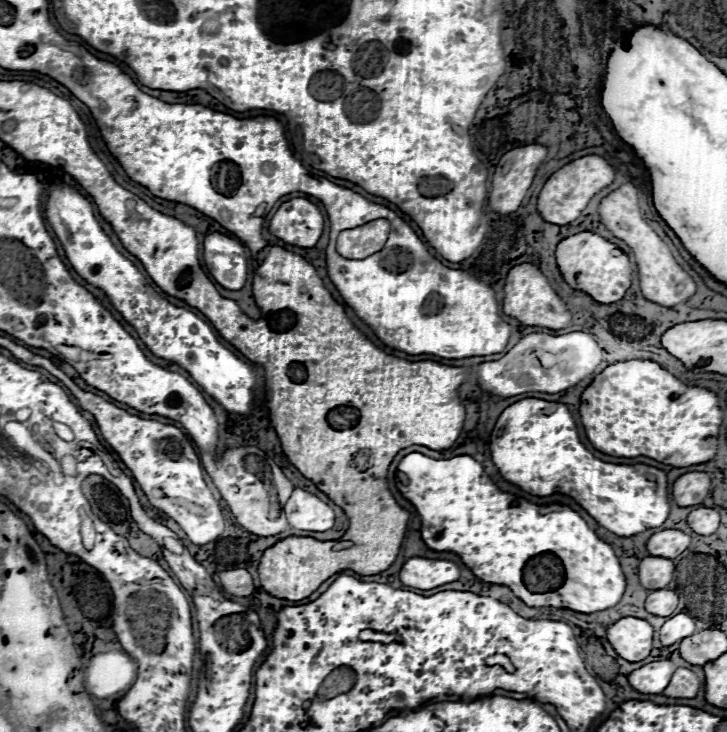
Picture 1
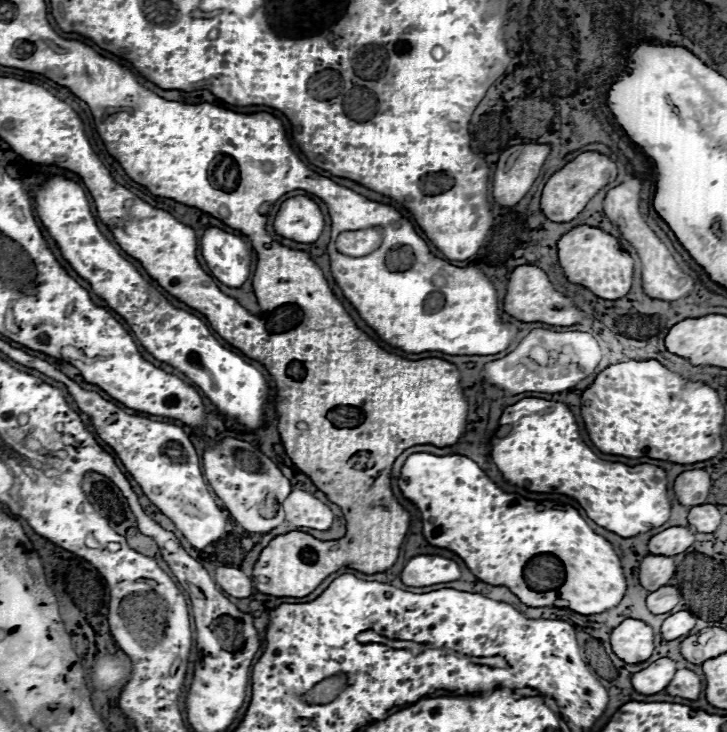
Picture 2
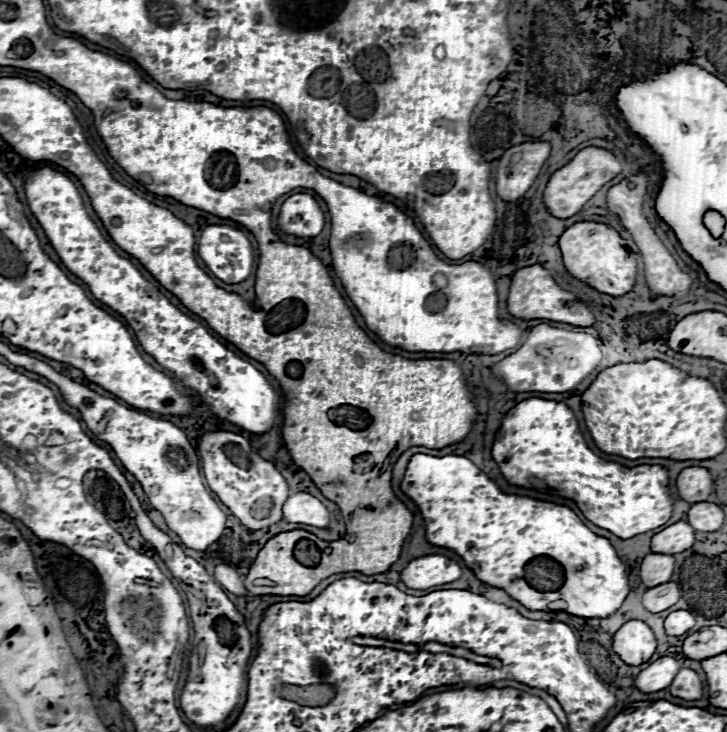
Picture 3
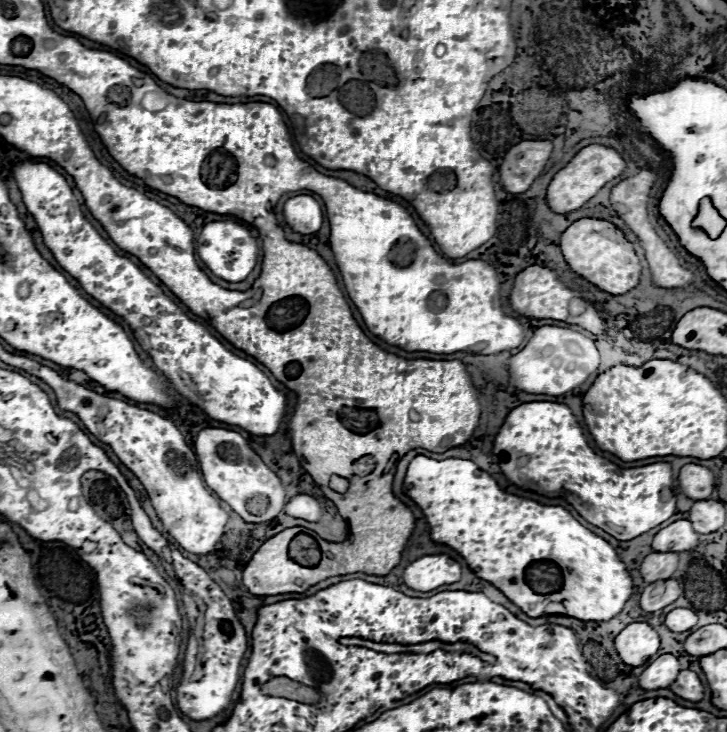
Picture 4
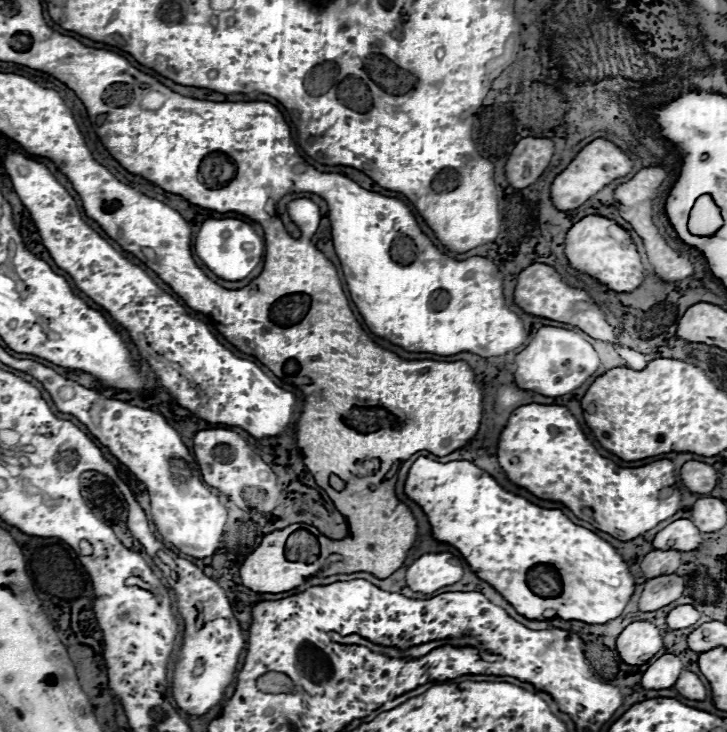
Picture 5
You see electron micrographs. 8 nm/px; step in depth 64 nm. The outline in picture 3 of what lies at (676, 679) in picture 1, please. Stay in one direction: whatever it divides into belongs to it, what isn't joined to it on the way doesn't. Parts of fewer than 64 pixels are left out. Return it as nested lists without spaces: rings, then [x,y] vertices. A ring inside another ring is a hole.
[[[680,668],[680,672],[676,674],[676,678],[668,686],[668,690],[672,696],[684,698],[684,700],[698,700],[702,696],[702,682],[694,670]]]

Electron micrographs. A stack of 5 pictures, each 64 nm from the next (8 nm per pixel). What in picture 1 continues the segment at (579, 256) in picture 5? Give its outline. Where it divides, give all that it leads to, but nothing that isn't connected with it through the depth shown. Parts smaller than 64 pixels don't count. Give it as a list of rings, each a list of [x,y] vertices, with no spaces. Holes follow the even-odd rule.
[[[578,232],[564,238],[556,248],[556,260],[566,284],[572,286],[574,290],[586,292],[598,304],[618,302],[624,298],[626,290],[630,288],[632,268],[630,268],[628,256],[598,234]]]

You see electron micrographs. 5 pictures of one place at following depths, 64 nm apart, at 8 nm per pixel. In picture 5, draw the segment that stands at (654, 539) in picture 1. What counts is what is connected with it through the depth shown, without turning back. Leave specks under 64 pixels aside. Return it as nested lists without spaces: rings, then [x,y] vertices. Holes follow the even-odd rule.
[[[682,518],[668,524],[664,530],[656,534],[654,548],[676,548],[678,552],[690,552],[690,550],[696,550],[700,542],[702,538],[698,528],[690,520]]]

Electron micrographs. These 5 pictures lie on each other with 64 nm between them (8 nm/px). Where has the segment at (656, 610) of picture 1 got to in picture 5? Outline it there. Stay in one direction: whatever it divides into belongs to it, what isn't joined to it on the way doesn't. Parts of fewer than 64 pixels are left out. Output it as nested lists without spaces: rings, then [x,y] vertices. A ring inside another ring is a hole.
[[[676,574],[658,576],[644,584],[644,592],[640,596],[640,610],[642,612],[656,612],[670,602],[678,600],[684,592],[684,580]]]

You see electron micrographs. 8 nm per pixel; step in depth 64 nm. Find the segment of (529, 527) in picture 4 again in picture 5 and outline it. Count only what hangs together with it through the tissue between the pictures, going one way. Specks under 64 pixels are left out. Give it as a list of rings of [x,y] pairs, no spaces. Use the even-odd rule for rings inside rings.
[[[420,456],[408,472],[404,492],[428,516],[434,538],[460,550],[476,576],[492,584],[528,620],[542,620],[542,612],[554,608],[562,620],[606,624],[622,614],[634,594],[636,582],[614,546],[574,524],[562,510],[540,508],[506,492],[468,460],[434,462]],[[536,564],[552,564],[558,570],[562,594],[554,600],[540,598],[528,588],[526,572]]]

